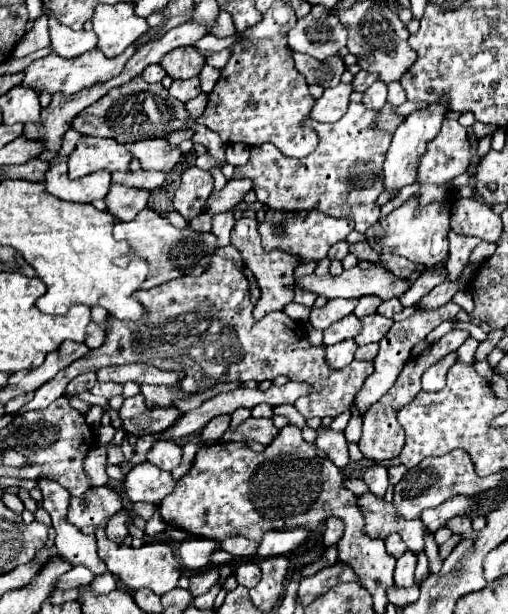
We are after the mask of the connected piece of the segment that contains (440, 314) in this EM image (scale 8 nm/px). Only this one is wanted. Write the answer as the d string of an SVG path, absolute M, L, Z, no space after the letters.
M447 302L445 306L439 306L439 308L435 308L435 310L415 312L415 314L409 316L407 320L403 320L403 322L395 322L395 324L391 326L389 334L385 334L385 338L379 342L379 354L377 354L375 360L373 360L373 364L375 364L375 372L365 380L363 388L361 388L359 394L355 396L355 408L357 408L357 412L359 412L361 416L365 414L365 410L369 410L369 406L373 406L373 404L375 404L375 402L389 390L389 386L395 384L395 380L397 380L401 368L405 366L405 362L407 362L409 356L411 356L411 348L413 348L417 342L425 340L425 336L427 336L433 328L437 328L441 322L445 322L445 320L453 320L455 314L457 314L459 310L461 310L461 308L459 308L457 304Z

